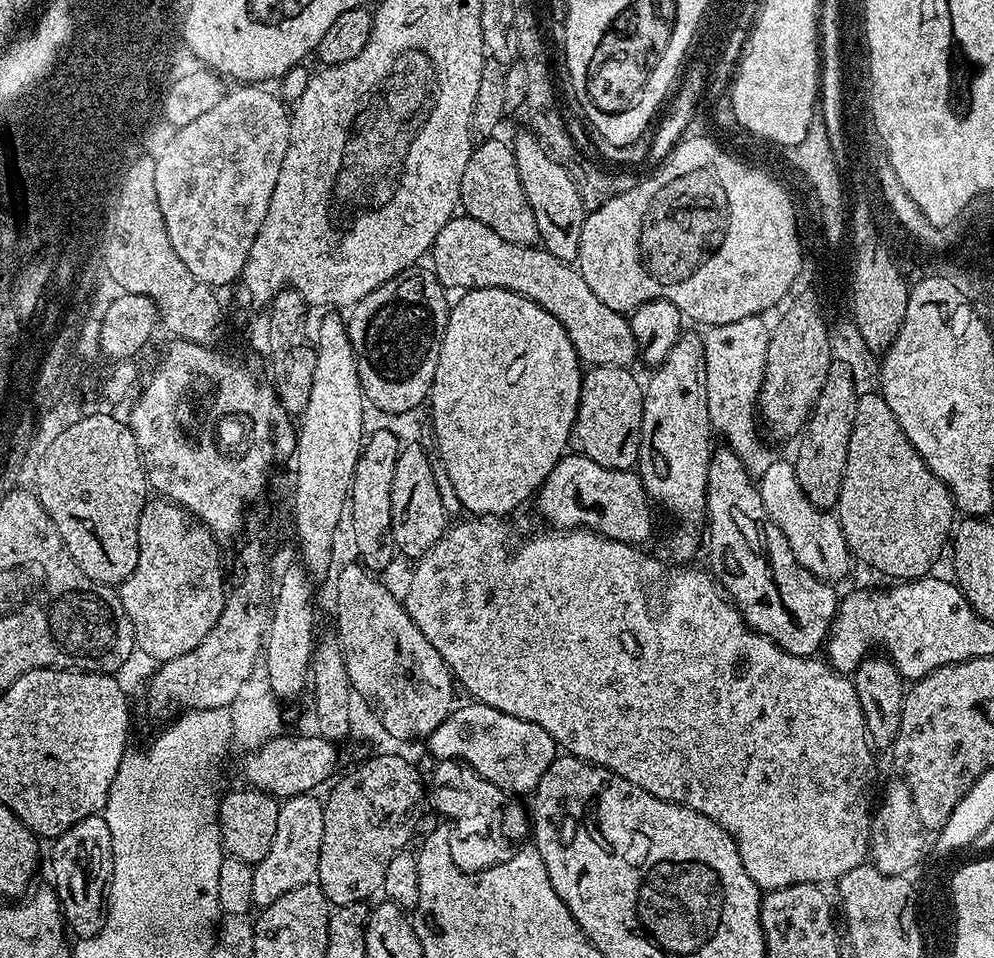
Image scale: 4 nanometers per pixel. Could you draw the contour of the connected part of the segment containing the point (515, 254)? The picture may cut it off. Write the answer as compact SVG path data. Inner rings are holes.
M457 214L446 222L446 226L442 226L442 230L438 230L438 238L432 243L431 260L431 271L435 272L445 289L501 288L510 290L522 298L530 298L530 302L554 314L554 318L562 322L566 334L570 334L570 342L574 342L574 350L580 355L585 365L594 368L615 364L632 366L635 365L635 360L638 360L638 345L631 319L625 313L610 310L606 302L601 302L598 294L594 294L594 290L586 286L586 278L582 278L579 267L573 266L562 258L554 258L554 254L550 254L542 246L515 244L502 238L502 234L494 234L494 230L490 230L490 226L486 226L482 221L475 220L467 214Z

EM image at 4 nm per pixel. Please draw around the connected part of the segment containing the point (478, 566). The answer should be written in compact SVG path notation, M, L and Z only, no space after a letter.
M464 519L468 520L462 521L461 524L453 523L445 531L444 537L425 556L415 561L413 568L416 569L413 570L412 581L408 584L408 593L403 593L402 603L410 614L410 618L418 626L418 630L422 630L422 634L426 634L430 646L434 646L434 650L438 650L440 657L447 662L455 683L459 687L461 684L470 695L477 696L485 704L481 704L485 709L491 710L504 718L534 722L534 726L542 726L542 730L546 730L546 734L550 734L550 738L554 738L557 746L563 749L567 755L577 756L579 760L584 760L588 764L596 764L600 768L608 768L614 774L626 778L626 782L634 782L634 786L642 786L642 790L654 794L660 800L669 800L671 804L681 804L690 810L698 810L698 814L706 814L706 818L718 822L718 826L722 826L722 830L726 830L726 834L730 834L730 838L734 838L734 842L738 846L738 854L742 858L742 866L746 866L746 874L750 874L750 878L754 878L754 882L761 890L785 888L791 884L824 886L827 885L827 880L838 882L847 872L854 870L869 859L871 822L874 813L872 787L876 784L876 760L872 757L874 745L868 739L868 731L866 730L866 722L862 714L862 706L858 702L856 685L847 675L835 672L831 664L823 659L810 656L795 656L794 654L783 652L770 638L758 634L740 617L739 610L726 595L711 571L704 569L703 572L700 568L688 568L692 566L676 566L680 568L672 568L669 572L659 572L658 569L652 568L651 562L640 553L641 549L639 547L626 542L611 540L600 535L599 532L589 532L586 528L536 532L533 536L526 537L521 544L512 545L512 540L508 537L508 528L504 525L505 521L503 519Z

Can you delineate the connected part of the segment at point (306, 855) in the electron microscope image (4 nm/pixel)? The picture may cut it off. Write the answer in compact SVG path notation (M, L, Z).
M316 794L289 796L281 803L274 830L274 842L270 846L270 851L266 853L266 858L262 858L262 862L255 864L252 869L254 874L252 903L257 909L270 906L270 902L278 902L282 894L290 894L290 890L298 890L298 886L316 880L324 821L324 806L321 797L318 797Z

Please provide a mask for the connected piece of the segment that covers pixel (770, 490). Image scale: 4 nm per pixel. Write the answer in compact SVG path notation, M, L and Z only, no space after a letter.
M776 458L765 473L758 476L758 487L762 494L762 502L770 514L770 518L782 530L786 542L790 542L790 550L794 550L794 558L810 574L819 580L837 582L848 572L848 567L854 564L852 551L848 548L846 534L842 534L840 517L831 511L816 508L802 494L802 486L798 486L796 465L791 459Z

